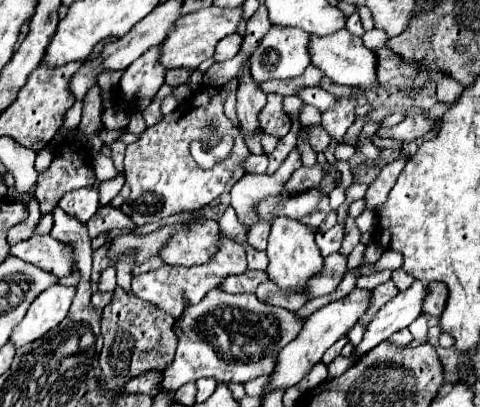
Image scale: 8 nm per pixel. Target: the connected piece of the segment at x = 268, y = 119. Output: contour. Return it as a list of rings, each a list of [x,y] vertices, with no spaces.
[[[269,95],[267,97],[267,107],[263,109],[263,115],[259,117],[261,121],[261,129],[277,139],[283,139],[289,129],[291,129],[291,119],[289,115],[283,111],[283,105],[281,105],[283,99],[279,99],[279,95]]]

